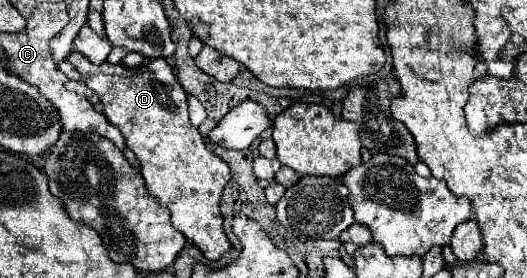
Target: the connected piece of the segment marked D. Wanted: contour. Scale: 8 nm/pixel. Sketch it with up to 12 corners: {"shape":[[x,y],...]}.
{"shape":[[69,53],[141,163],[147,193],[209,261],[231,249],[229,167],[189,123],[165,59]]}

